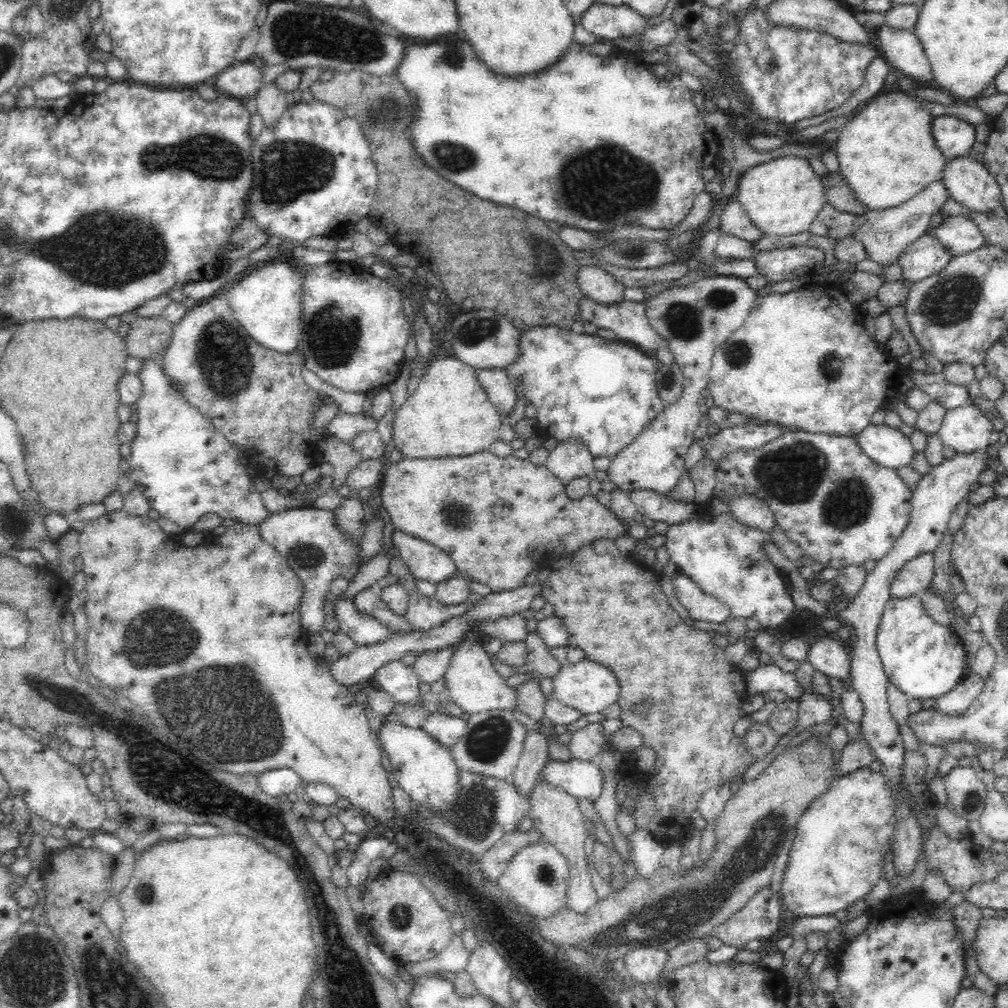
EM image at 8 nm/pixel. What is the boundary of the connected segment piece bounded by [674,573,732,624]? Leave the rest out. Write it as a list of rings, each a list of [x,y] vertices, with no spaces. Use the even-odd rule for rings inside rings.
[[[678,573],[674,577],[674,592],[680,604],[686,608],[690,618],[724,624],[731,610],[715,596],[706,594],[689,576]]]

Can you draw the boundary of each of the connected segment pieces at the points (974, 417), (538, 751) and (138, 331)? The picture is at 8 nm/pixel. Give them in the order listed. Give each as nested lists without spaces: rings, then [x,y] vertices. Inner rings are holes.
[[[970,401],[958,408],[946,410],[940,430],[937,431],[944,447],[954,449],[956,454],[972,454],[973,452],[985,449],[990,444],[990,434],[993,426],[984,413]]]
[[[527,730],[523,752],[512,777],[521,794],[531,794],[539,773],[549,760],[546,737],[538,730]]]
[[[155,313],[154,318],[137,317],[129,324],[127,335],[124,338],[126,353],[140,361],[154,359],[162,362],[172,332],[173,324],[160,313]],[[152,336],[156,336],[160,340],[160,351],[157,353],[153,353],[150,349],[150,338]],[[164,338],[166,342],[164,342]],[[162,342],[164,343],[162,344]]]

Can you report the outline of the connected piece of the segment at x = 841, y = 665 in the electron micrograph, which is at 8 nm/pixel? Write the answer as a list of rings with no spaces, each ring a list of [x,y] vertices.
[[[817,636],[808,648],[806,661],[815,671],[826,676],[842,679],[851,674],[850,657],[842,644],[830,637]]]

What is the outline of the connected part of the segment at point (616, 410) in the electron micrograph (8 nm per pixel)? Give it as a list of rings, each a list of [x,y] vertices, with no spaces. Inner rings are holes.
[[[528,326],[518,329],[520,355],[504,371],[511,380],[519,380],[516,401],[526,400],[536,410],[535,430],[540,438],[555,438],[558,442],[576,439],[586,447],[592,458],[613,458],[624,450],[665,407],[657,391],[655,359],[639,348],[599,337],[597,334],[572,334],[559,326]]]

